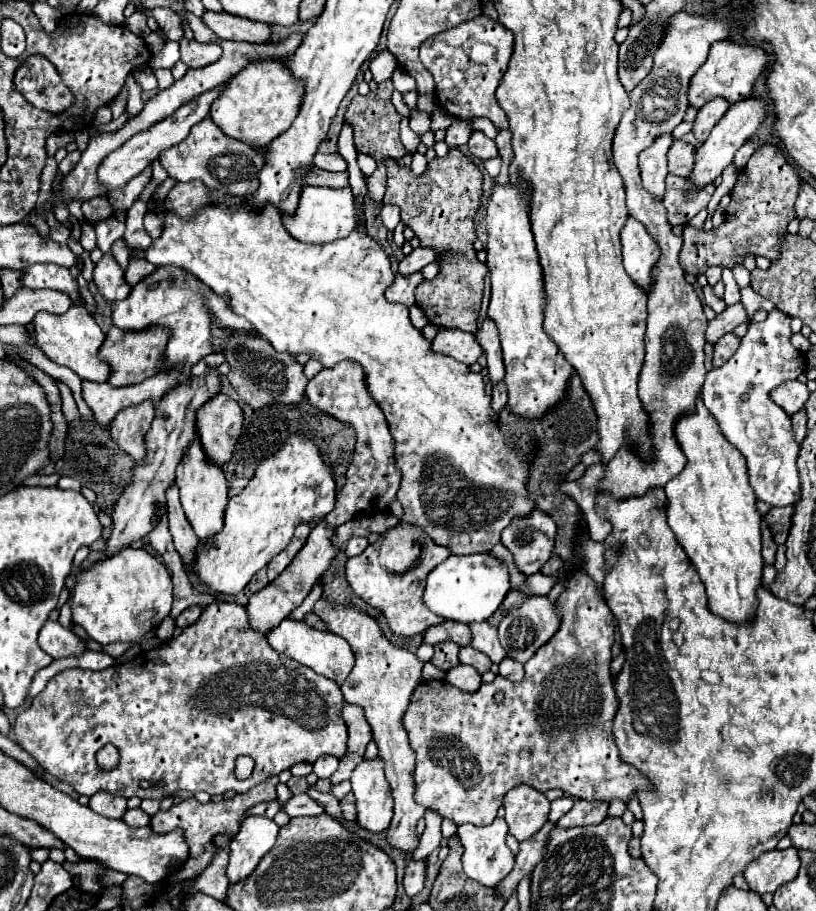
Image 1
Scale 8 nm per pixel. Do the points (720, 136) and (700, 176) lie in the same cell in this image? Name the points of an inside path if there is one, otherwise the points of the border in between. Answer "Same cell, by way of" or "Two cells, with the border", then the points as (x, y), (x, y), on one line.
Same cell, by way of (712, 152), (699, 175)

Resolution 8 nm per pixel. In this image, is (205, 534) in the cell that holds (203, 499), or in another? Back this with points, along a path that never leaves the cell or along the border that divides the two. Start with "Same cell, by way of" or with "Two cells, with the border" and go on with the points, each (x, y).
Same cell, by way of (200, 514)

